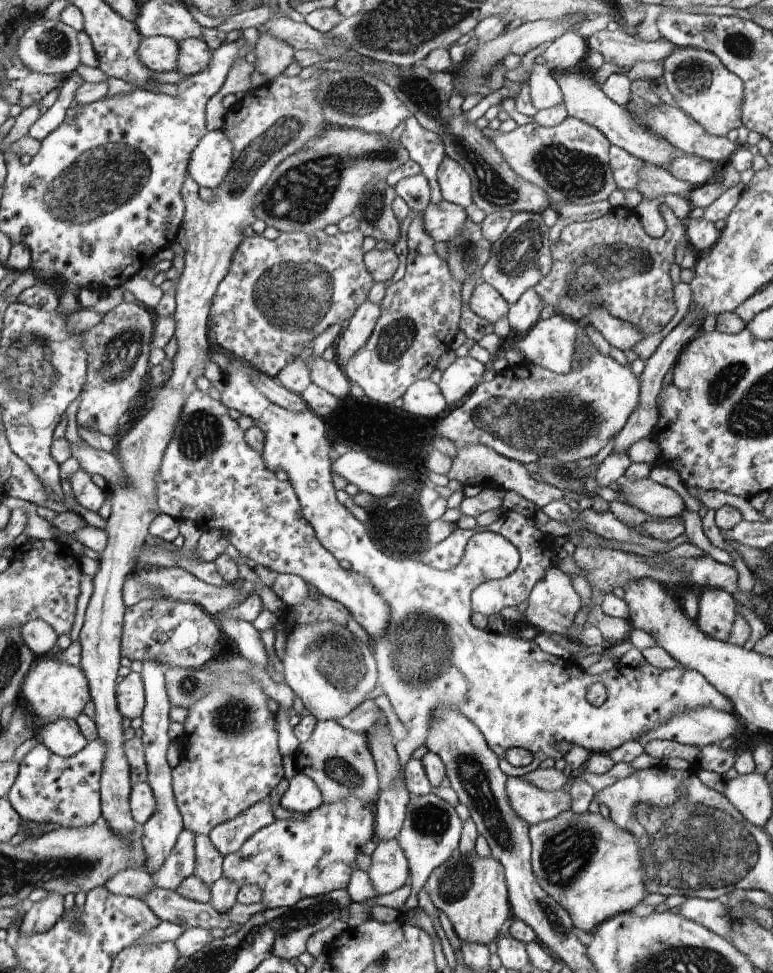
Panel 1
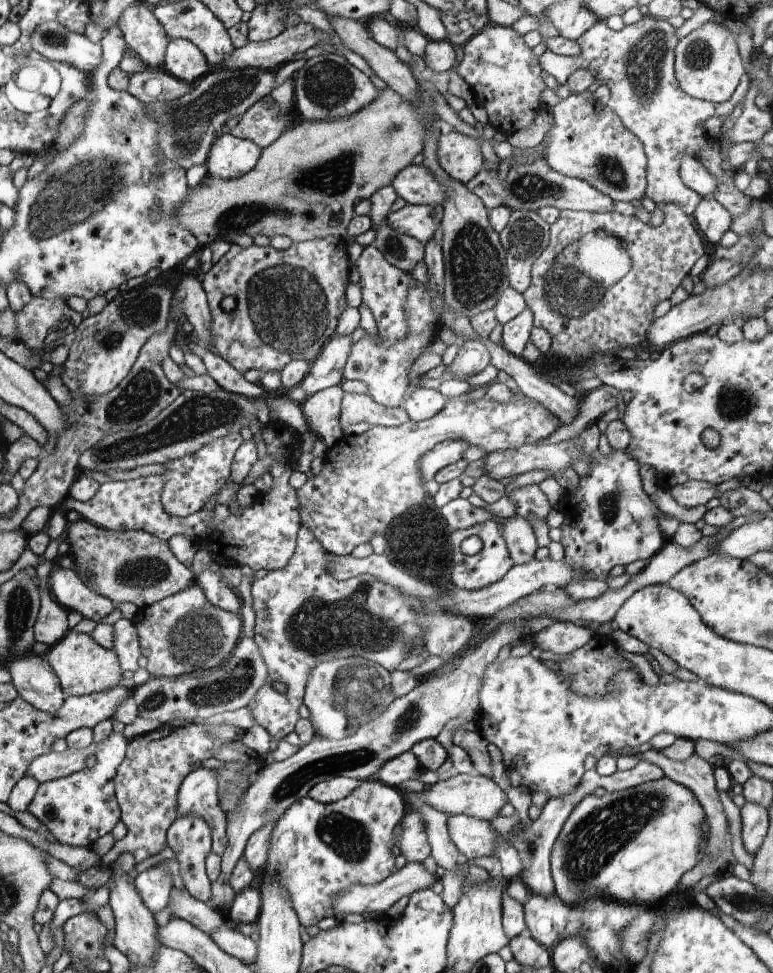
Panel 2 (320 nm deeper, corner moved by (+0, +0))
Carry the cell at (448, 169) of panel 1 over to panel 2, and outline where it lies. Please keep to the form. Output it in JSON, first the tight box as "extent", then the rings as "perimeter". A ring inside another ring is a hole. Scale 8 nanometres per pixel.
{"extent":[439,130,484,185],"perimeter":[[[456,130],[442,134],[439,142],[440,166],[453,180],[466,185],[484,166],[481,143],[482,140]]]}

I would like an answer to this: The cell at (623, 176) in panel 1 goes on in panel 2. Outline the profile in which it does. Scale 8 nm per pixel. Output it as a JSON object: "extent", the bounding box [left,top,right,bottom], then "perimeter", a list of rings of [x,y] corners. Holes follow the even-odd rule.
{"extent":[538,14,749,228],"perimeter":[[[649,14],[636,24],[624,26],[620,32],[612,31],[605,21],[598,21],[576,42],[580,46],[580,56],[566,57],[546,50],[538,58],[543,72],[552,75],[558,85],[562,85],[572,72],[586,68],[595,82],[609,88],[611,96],[607,106],[616,112],[626,130],[642,142],[646,154],[647,186],[644,197],[658,206],[651,213],[648,225],[652,228],[660,226],[663,221],[662,207],[666,204],[676,204],[688,215],[694,214],[703,197],[685,186],[680,178],[678,168],[682,156],[690,152],[704,160],[700,148],[704,148],[706,140],[713,140],[704,133],[702,122],[712,117],[728,117],[737,104],[744,103],[749,89],[748,74],[742,76],[736,92],[726,102],[714,104],[690,97],[680,88],[674,72],[675,49],[679,42],[676,29],[666,20],[658,20]]]}

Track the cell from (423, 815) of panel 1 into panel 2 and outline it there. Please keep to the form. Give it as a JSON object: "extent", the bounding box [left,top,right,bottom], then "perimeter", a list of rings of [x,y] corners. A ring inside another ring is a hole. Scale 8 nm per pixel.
{"extent":[447,814,501,860],"perimeter":[[[462,814],[447,816],[447,830],[454,846],[469,860],[494,854],[496,838],[501,835],[490,826],[490,821]]]}

